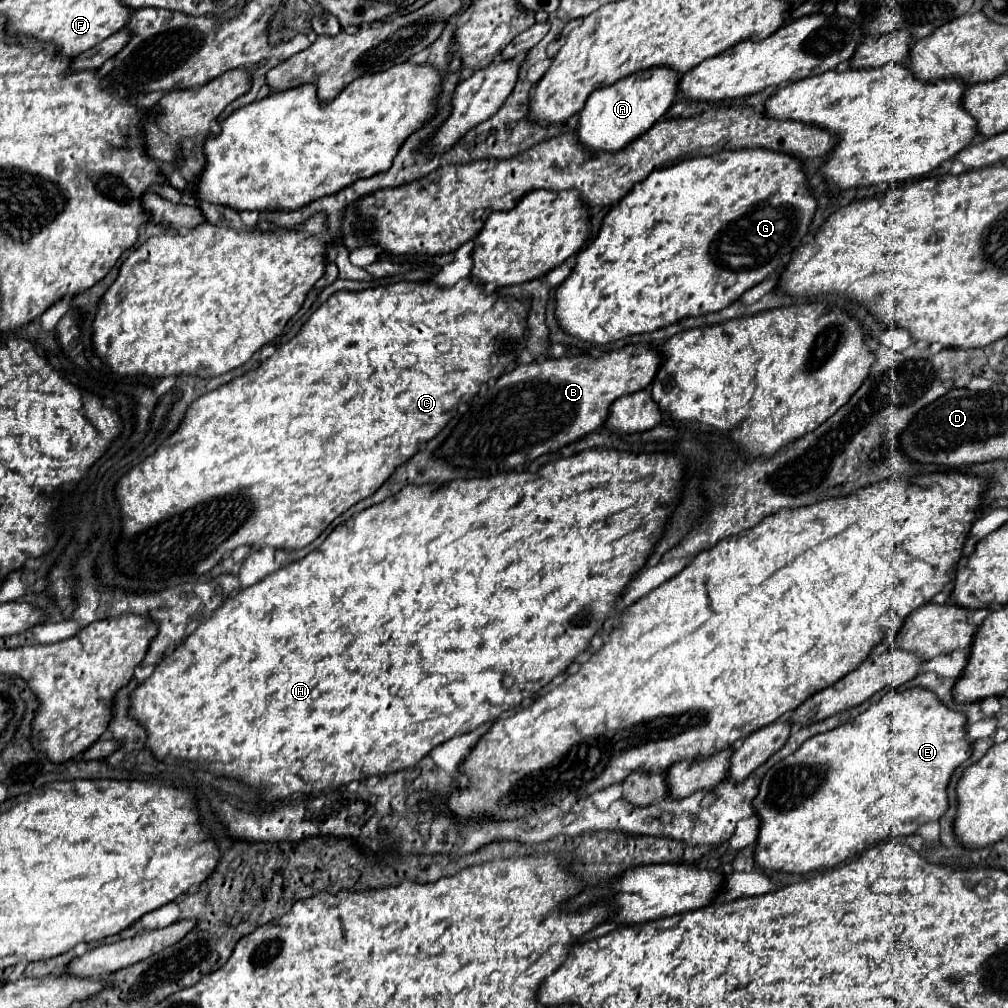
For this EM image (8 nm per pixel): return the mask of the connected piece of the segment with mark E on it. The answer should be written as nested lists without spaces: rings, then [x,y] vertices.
[[[906,689],[902,691],[894,691],[894,693],[886,693],[878,703],[870,705],[862,715],[858,715],[856,719],[848,721],[842,727],[836,727],[828,733],[822,735],[814,735],[812,739],[804,741],[804,745],[794,751],[792,755],[788,755],[786,759],[782,759],[780,763],[776,763],[762,779],[758,795],[754,799],[754,811],[760,817],[760,831],[758,831],[758,841],[756,841],[756,849],[754,849],[754,863],[758,867],[762,867],[764,871],[780,871],[780,873],[792,873],[792,875],[804,875],[816,869],[830,869],[836,867],[844,861],[848,861],[852,855],[872,847],[874,843],[880,843],[882,839],[890,839],[890,837],[904,837],[904,835],[912,835],[918,831],[920,825],[928,823],[928,821],[938,821],[942,817],[942,813],[948,807],[948,795],[946,795],[946,785],[954,773],[954,769],[964,763],[970,757],[970,743],[966,743],[966,717],[958,711],[948,709],[932,691],[928,689]]]

